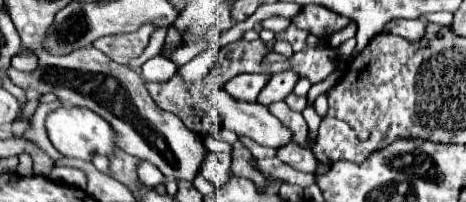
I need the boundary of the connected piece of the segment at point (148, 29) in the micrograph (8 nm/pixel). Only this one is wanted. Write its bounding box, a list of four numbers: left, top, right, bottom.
[93,24,155,64]

